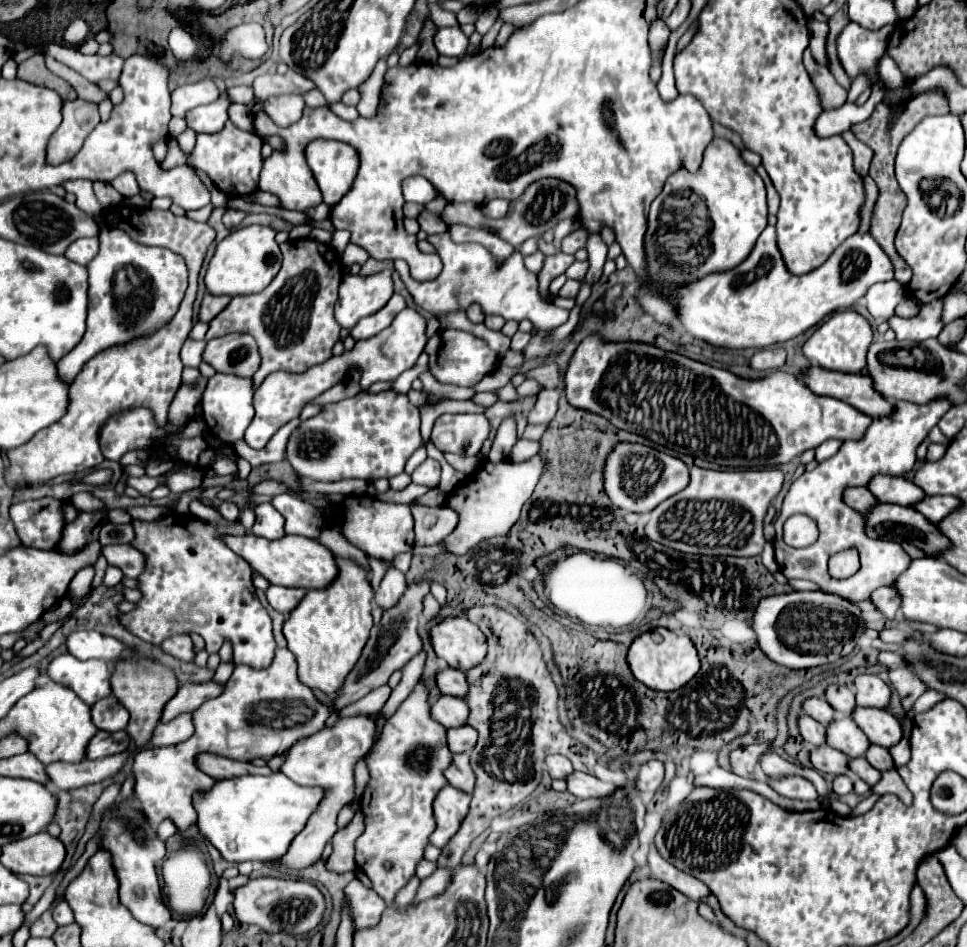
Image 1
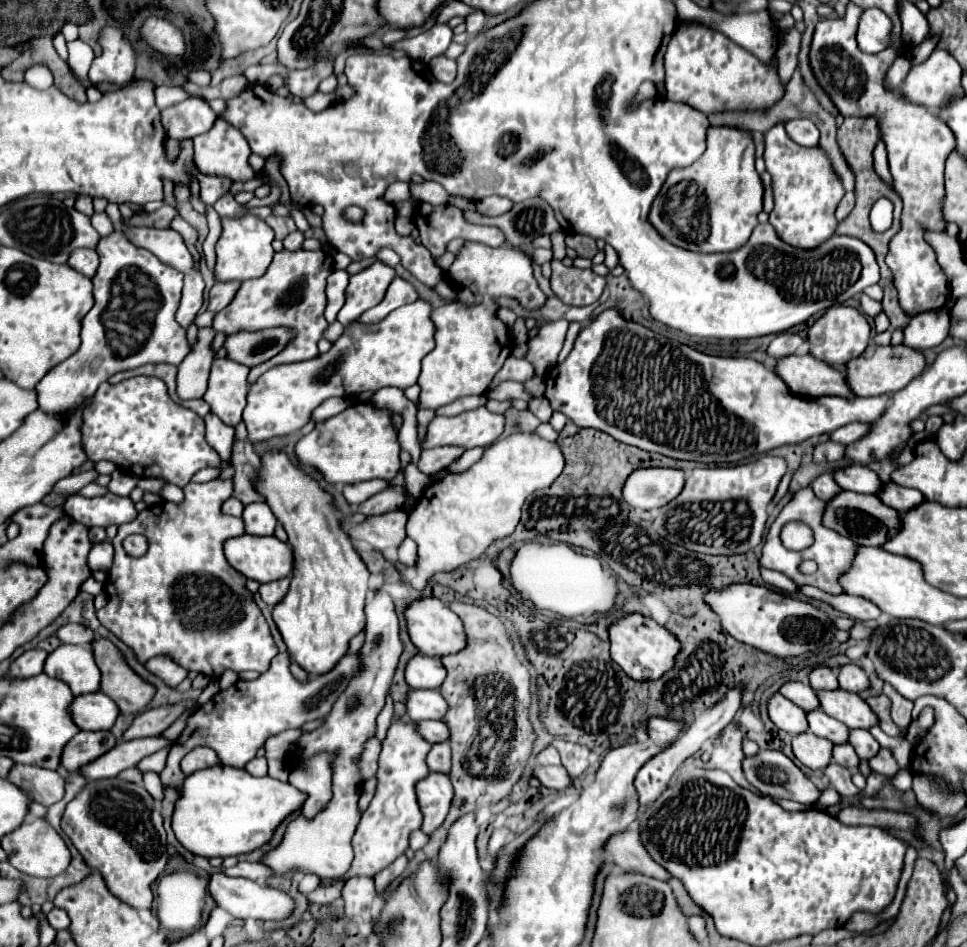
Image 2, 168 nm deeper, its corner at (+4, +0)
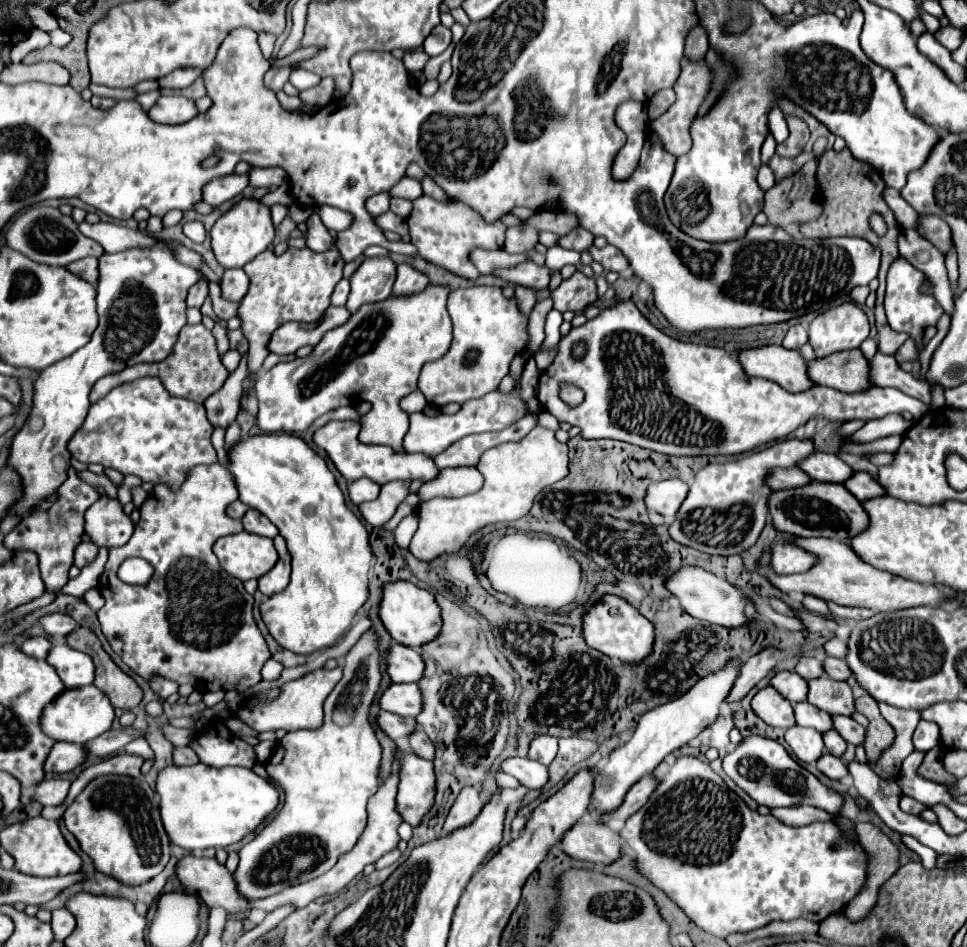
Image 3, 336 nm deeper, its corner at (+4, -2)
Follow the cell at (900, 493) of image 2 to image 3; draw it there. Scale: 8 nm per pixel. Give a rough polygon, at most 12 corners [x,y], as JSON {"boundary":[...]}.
{"boundary":[[854,472],[844,488],[858,500],[884,494],[866,472]]}

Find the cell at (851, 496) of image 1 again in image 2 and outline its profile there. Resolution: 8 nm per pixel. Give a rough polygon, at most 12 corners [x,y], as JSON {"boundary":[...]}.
{"boundary":[[832,474],[814,478],[814,494],[830,502],[842,488]]}

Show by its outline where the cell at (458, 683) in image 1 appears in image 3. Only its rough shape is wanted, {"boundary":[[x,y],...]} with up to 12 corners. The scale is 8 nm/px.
{"boundary":[[392,644],[386,672],[392,682],[416,682],[424,662],[414,648]]}

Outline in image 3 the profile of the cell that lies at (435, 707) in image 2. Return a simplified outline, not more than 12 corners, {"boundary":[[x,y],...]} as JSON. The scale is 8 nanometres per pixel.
{"boundary":[[388,684],[378,706],[404,718],[420,712],[416,684]]}

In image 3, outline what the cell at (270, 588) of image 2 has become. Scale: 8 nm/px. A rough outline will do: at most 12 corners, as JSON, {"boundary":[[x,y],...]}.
{"boundary":[[282,536],[274,538],[278,562],[258,580],[262,594],[280,592],[290,582],[290,554]]}

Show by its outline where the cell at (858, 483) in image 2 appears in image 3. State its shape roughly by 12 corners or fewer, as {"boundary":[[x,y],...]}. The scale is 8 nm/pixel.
{"boundary":[[812,452],[796,466],[812,480],[842,484],[854,472],[836,454]]}

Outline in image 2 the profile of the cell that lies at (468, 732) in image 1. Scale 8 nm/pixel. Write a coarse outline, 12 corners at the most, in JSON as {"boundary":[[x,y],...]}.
{"boundary":[[424,720],[418,730],[430,744],[450,742],[444,722]]}

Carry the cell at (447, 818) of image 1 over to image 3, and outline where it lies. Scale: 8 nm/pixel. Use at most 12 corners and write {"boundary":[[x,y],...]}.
{"boundary":[[396,750],[396,810],[420,824],[436,796],[432,762]]}

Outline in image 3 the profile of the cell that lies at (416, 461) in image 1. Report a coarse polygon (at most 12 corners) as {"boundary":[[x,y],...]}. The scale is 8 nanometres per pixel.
{"boundary":[[498,286],[448,298],[454,340],[422,368],[428,404],[498,388],[528,316]]}

